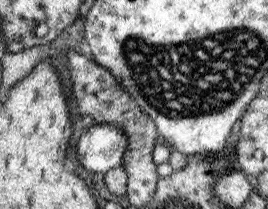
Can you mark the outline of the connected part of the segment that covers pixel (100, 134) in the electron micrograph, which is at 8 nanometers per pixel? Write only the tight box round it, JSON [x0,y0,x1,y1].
[75,123,128,174]

